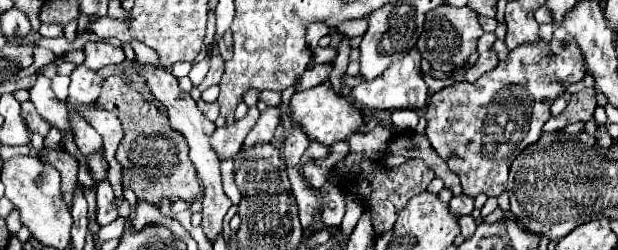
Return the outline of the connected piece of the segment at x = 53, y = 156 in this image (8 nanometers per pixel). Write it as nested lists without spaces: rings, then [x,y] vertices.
[[[42,150],[42,160],[52,164],[60,172],[64,200],[68,200],[68,206],[72,206],[72,190],[76,186],[76,168],[78,168],[76,158],[70,156],[68,152],[48,152],[48,150]]]

